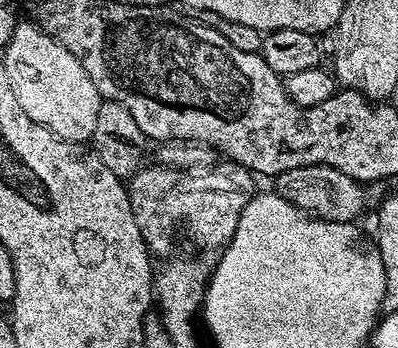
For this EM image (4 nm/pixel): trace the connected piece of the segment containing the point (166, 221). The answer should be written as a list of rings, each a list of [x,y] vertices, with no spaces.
[[[229,159],[223,162],[223,165],[201,167],[143,167],[129,178],[132,215],[151,254],[166,253],[173,247],[177,225],[183,225],[191,239],[206,249],[217,250],[232,239],[244,207],[255,195],[256,177]]]

